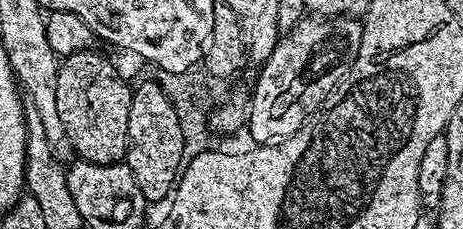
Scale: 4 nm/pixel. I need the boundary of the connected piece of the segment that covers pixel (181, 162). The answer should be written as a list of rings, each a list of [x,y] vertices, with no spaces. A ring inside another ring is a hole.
[[[156,81],[144,83],[133,90],[128,118],[126,162],[134,173],[134,181],[138,181],[138,189],[142,189],[142,197],[149,204],[160,203],[164,198],[165,202],[173,194],[186,163],[183,157],[182,126],[171,98]]]

